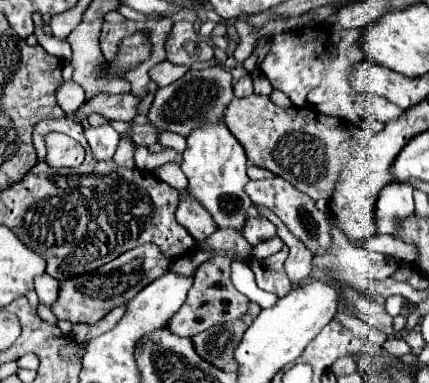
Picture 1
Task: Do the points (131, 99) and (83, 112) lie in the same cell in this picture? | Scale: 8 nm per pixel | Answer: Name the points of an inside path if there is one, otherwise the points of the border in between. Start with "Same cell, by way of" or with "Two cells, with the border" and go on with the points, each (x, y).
Same cell, by way of (125, 113), (86, 109)

